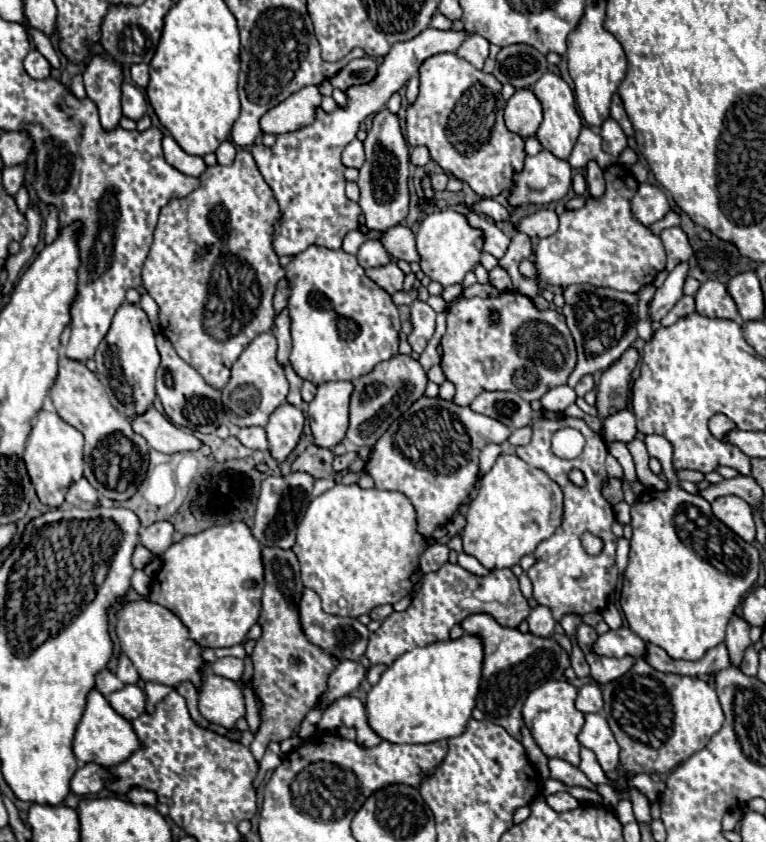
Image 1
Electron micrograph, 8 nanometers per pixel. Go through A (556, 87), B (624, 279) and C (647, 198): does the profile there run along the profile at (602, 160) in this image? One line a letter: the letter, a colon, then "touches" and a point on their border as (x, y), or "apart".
A: touches (575, 142)
B: touches (610, 165)
C: apart

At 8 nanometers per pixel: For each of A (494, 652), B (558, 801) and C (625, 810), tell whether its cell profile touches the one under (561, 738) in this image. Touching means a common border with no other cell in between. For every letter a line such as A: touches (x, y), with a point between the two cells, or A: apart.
A: touches (531, 692)
B: apart
C: apart

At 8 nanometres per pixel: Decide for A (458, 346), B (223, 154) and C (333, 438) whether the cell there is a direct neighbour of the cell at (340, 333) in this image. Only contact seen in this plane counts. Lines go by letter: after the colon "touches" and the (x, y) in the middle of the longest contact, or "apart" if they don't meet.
A: apart
B: apart
C: touches (335, 380)

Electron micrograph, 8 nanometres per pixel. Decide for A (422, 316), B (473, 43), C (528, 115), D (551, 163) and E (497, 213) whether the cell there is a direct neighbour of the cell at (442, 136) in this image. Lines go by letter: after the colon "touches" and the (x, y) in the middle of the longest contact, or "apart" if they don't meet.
A: apart
B: touches (467, 61)
C: touches (507, 127)
D: touches (517, 174)
E: touches (485, 197)

